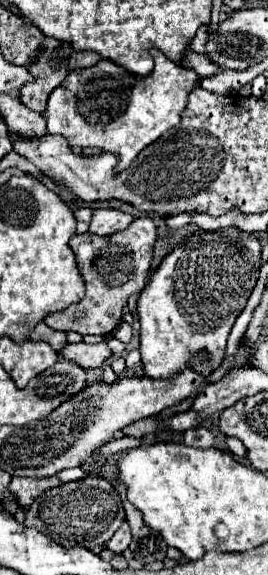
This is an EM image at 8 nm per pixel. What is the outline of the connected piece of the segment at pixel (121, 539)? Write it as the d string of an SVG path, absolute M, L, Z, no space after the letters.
M124 520L124 522L122 522L122 526L116 530L116 534L108 540L106 548L108 548L108 550L112 550L112 552L116 552L116 554L120 554L122 550L126 550L126 548L128 548L130 540L132 540L132 536L130 536L130 526L128 526L128 522Z

